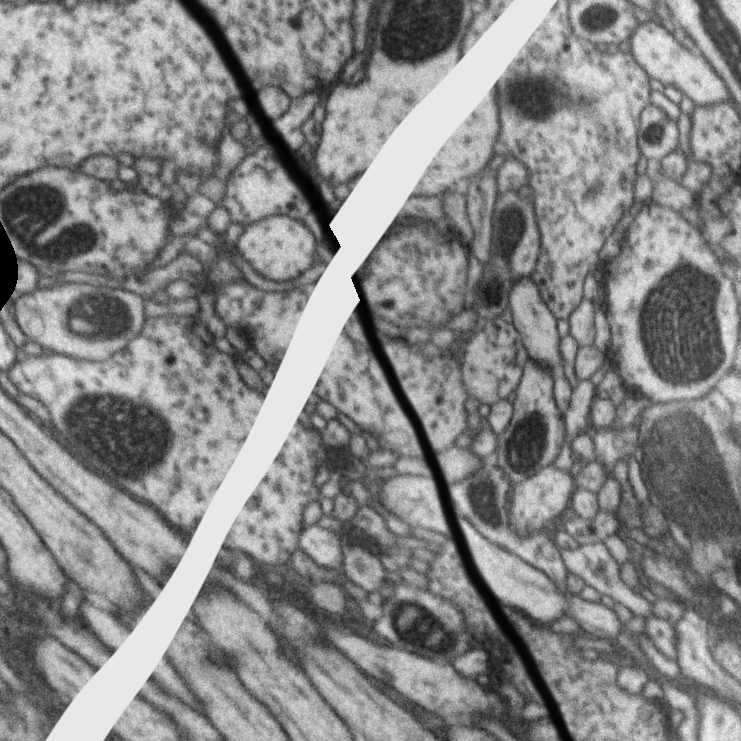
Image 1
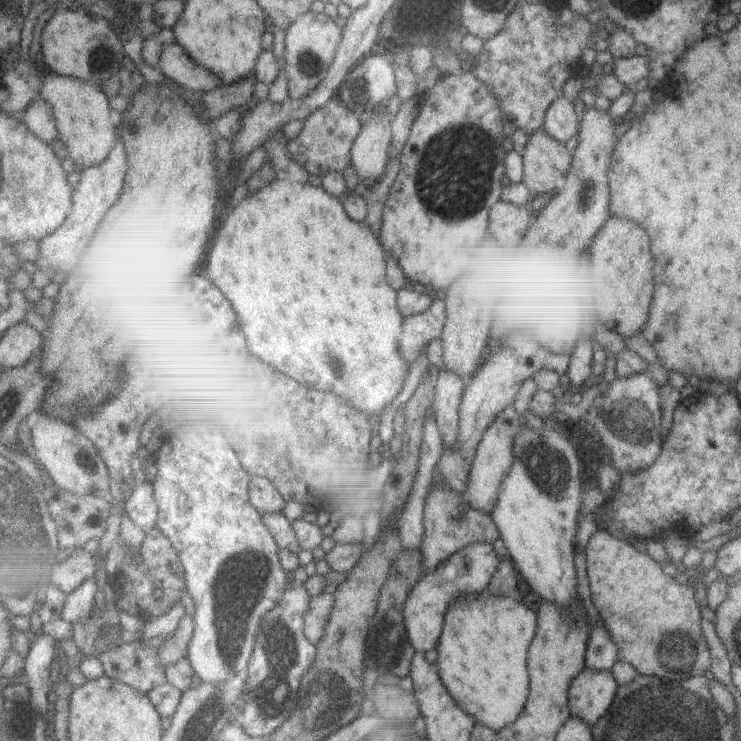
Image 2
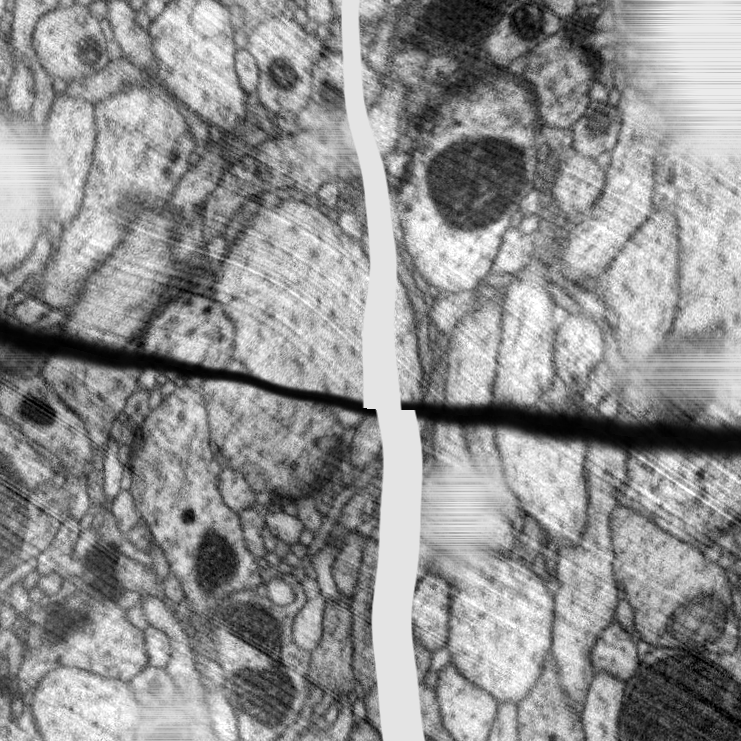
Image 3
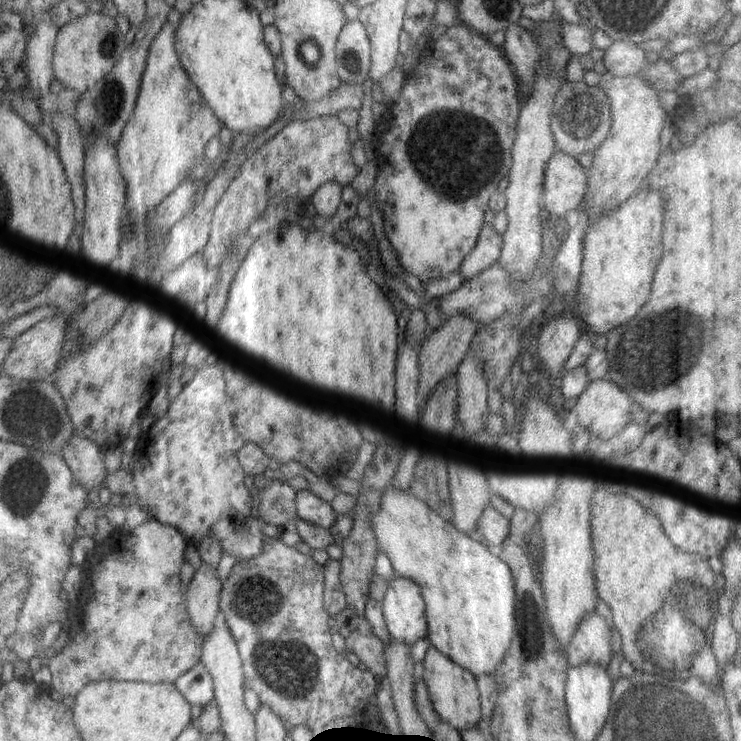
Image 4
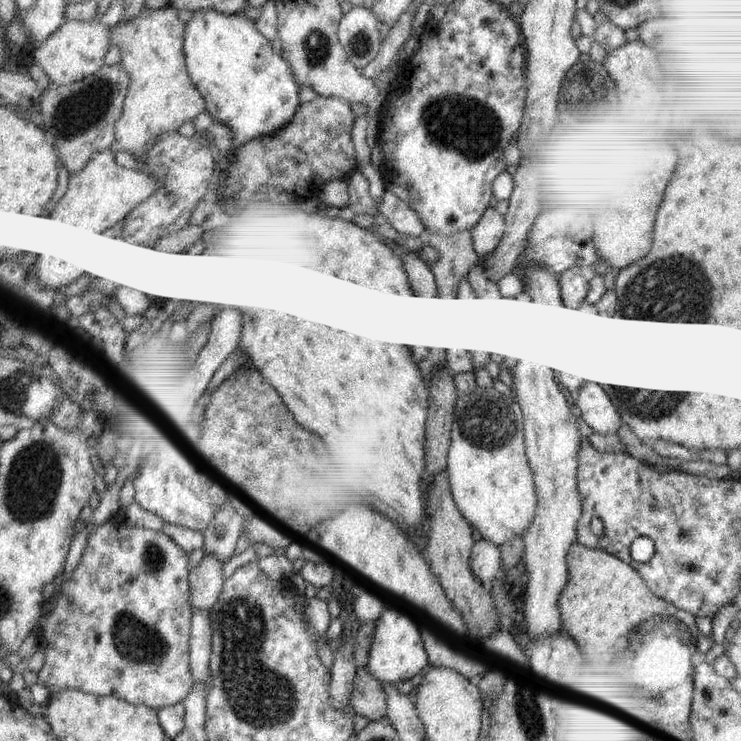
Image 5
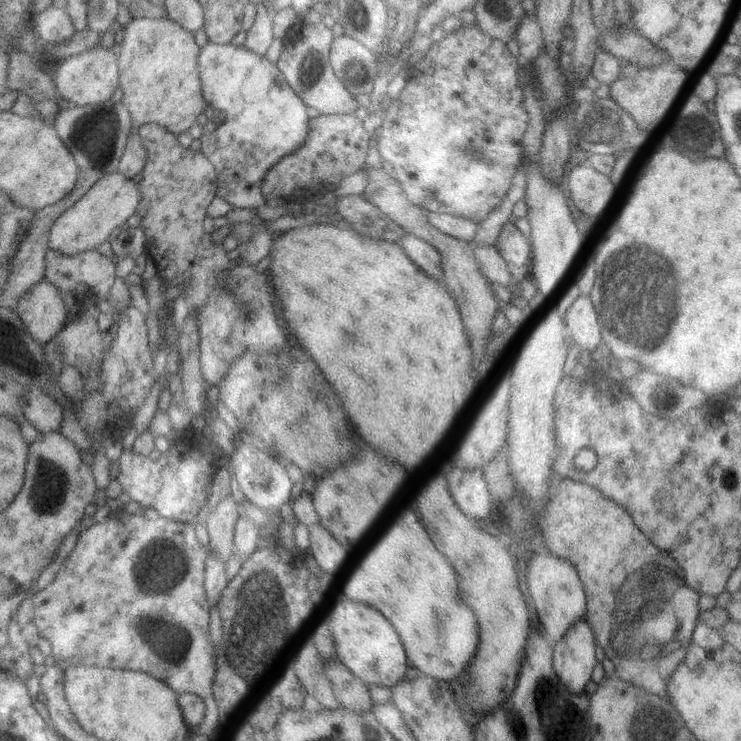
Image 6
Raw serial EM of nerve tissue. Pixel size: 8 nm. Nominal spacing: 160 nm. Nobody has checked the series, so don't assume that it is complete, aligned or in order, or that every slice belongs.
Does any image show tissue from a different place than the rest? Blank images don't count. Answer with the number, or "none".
1

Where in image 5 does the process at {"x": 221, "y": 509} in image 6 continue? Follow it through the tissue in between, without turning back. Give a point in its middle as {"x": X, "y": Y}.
{"x": 208, "y": 583}

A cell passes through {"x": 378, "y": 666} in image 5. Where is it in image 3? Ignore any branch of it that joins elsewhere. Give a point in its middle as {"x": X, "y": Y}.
{"x": 430, "y": 605}

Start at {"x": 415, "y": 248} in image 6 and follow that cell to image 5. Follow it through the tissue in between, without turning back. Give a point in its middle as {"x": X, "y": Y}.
{"x": 424, "y": 281}

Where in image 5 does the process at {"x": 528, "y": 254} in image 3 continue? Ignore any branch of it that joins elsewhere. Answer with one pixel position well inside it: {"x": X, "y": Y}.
{"x": 488, "y": 233}

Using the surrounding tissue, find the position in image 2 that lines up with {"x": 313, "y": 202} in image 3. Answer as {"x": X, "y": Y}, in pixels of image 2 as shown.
{"x": 319, "y": 192}

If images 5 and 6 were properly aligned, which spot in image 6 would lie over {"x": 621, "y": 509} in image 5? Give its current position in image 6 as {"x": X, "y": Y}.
{"x": 617, "y": 448}

